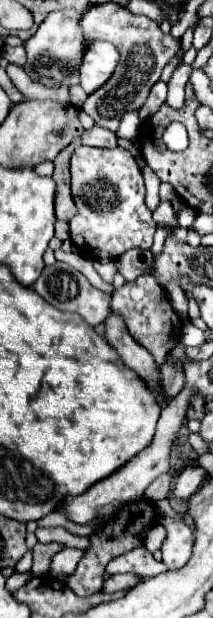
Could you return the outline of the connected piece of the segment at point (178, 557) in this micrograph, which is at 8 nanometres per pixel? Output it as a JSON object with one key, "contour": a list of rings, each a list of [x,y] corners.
{"contour":[[[158,513],[156,515],[156,521],[160,525],[166,527],[168,531],[168,537],[162,545],[162,561],[168,569],[180,569],[188,563],[188,559],[192,557],[192,545],[194,545],[194,539],[192,539],[192,531],[190,527],[186,525],[186,521],[182,517],[168,517],[168,515],[162,515]]]}

